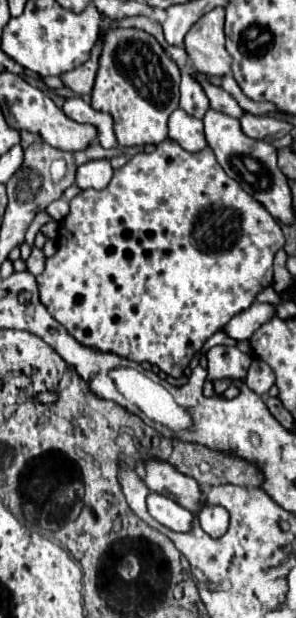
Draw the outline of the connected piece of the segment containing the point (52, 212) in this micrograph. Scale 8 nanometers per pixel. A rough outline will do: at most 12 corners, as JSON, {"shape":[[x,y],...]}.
{"shape":[[57,199],[45,209],[49,217],[61,221],[69,213],[69,203]]}

